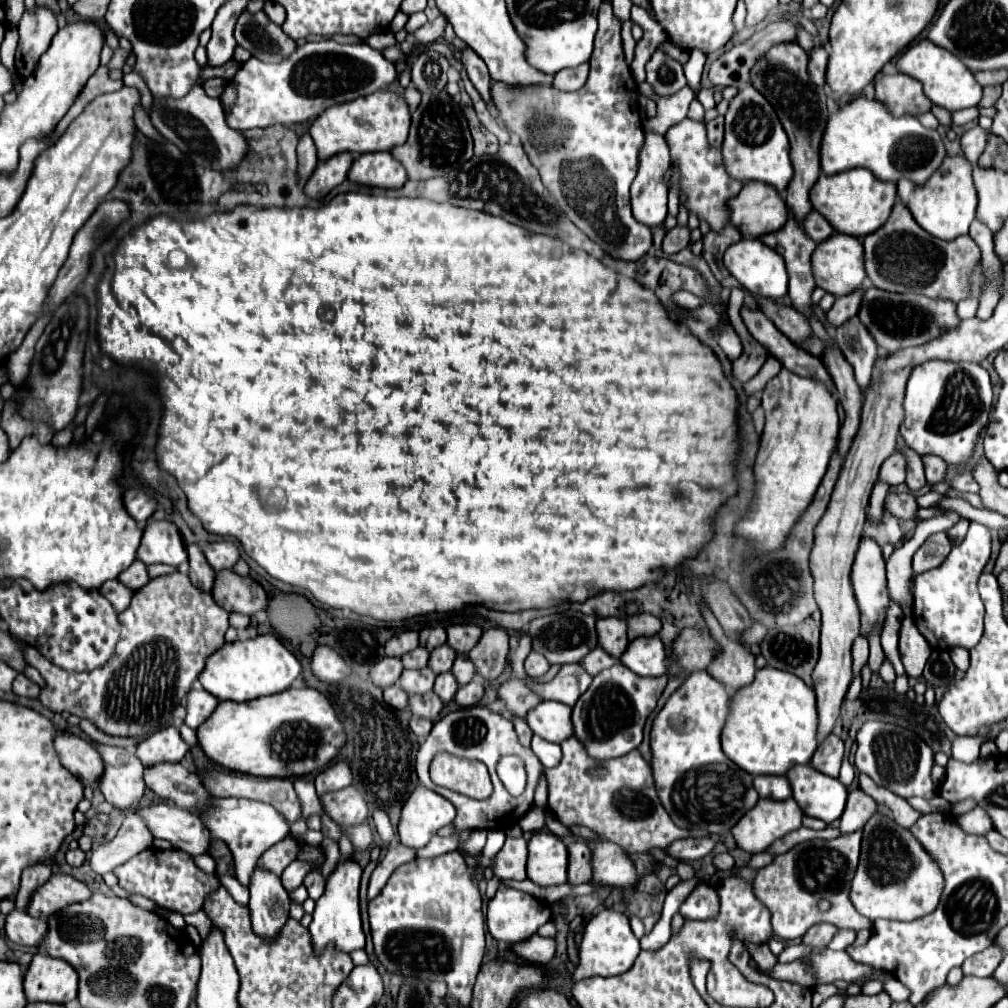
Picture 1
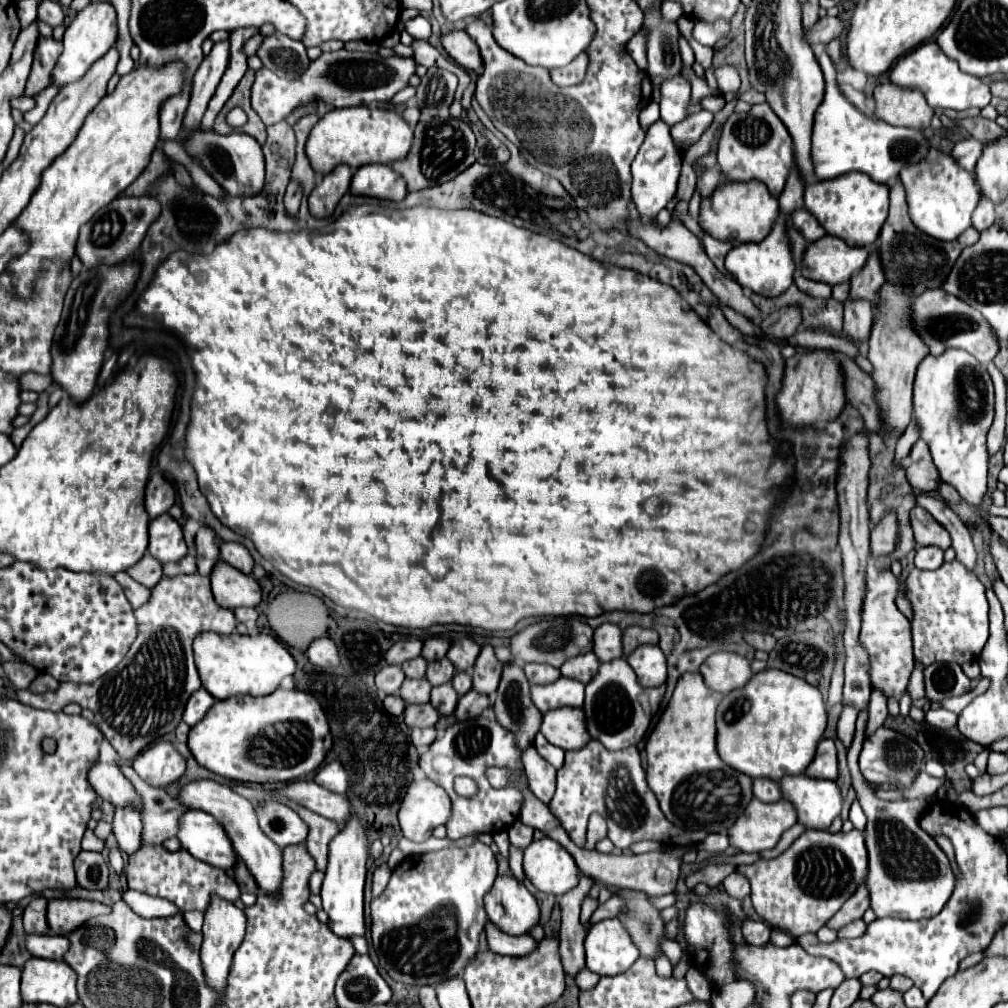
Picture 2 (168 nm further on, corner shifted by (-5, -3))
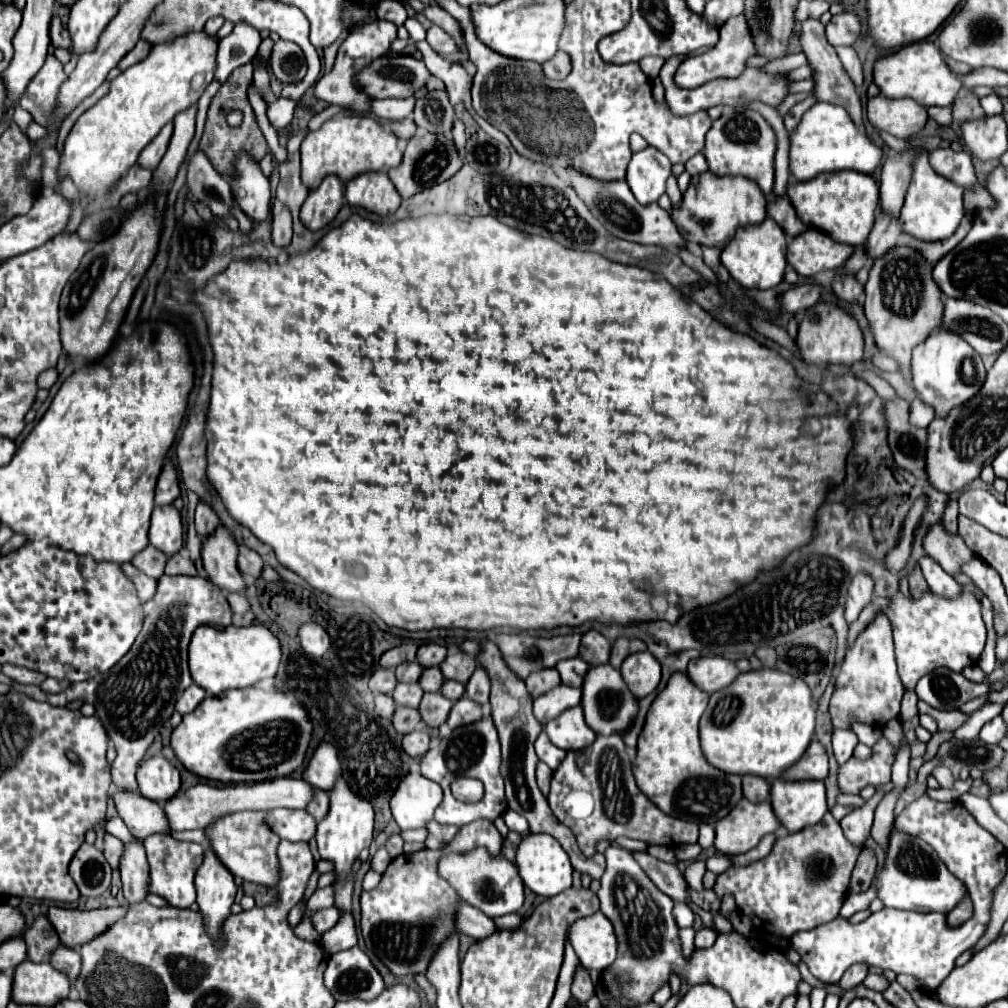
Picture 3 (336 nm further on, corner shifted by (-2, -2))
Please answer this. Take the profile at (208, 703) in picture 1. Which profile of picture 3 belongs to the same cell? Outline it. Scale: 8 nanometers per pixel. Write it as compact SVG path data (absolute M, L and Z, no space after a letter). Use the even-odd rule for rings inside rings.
M192 684L192 686L190 686L188 690L184 690L184 694L178 698L176 710L178 710L180 714L188 714L188 712L192 712L192 710L204 700L204 696L206 696L206 692L204 692L200 686Z

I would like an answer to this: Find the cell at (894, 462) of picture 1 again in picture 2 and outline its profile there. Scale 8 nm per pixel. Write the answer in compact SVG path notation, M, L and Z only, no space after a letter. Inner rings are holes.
M917 441L909 453L911 465L905 469L907 481L911 483L913 489L917 491L935 491L939 485L939 473L931 461L929 447L925 441Z

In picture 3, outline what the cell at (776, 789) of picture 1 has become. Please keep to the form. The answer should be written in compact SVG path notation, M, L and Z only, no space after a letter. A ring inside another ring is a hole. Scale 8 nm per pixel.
M742 776L742 790L744 798L748 798L750 802L764 802L770 796L770 784L762 776Z

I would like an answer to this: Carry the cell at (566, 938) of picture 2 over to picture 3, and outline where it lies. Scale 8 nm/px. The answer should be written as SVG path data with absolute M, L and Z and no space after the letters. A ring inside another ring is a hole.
M580 966L574 974L574 984L572 984L572 996L578 1000L578 1002L588 1002L592 996L594 996L594 984L588 976L588 972Z

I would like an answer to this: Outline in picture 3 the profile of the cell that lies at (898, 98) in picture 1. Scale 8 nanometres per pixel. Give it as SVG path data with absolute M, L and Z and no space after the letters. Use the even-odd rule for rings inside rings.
M884 96L868 100L866 116L876 130L888 132L902 140L908 140L910 136L920 132L928 120L926 108L916 104L912 98L888 100Z

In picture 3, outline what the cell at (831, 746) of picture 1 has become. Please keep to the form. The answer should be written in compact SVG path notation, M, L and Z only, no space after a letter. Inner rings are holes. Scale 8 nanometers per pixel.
M812 740L804 756L782 774L782 778L788 780L800 780L800 778L824 780L826 776L828 776L828 756L818 740Z

